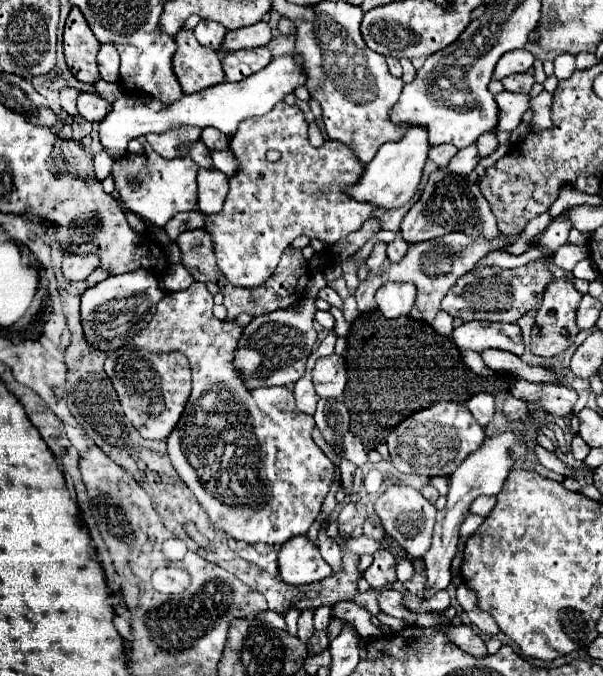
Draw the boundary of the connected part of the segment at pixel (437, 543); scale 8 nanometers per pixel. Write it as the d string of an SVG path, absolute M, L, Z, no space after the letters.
M503 432L497 434L481 444L481 448L473 454L469 454L463 464L451 474L451 484L449 484L449 496L447 496L447 506L443 512L437 512L437 524L433 530L433 542L429 552L423 556L425 562L425 572L427 572L427 582L425 582L425 592L423 600L429 600L435 592L445 590L451 584L451 560L457 554L457 542L459 542L459 526L461 520L465 520L471 502L477 496L497 496L503 488L503 482L521 456L527 454L527 446L519 444L519 436L513 432Z

